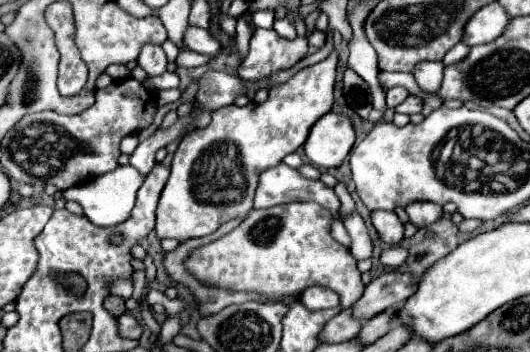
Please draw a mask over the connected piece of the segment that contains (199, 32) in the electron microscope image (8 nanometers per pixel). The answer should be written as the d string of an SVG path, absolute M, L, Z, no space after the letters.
M188 27L184 33L184 43L188 49L198 51L198 53L208 53L208 55L216 55L220 51L220 43L208 33L208 29L200 29L200 27Z

